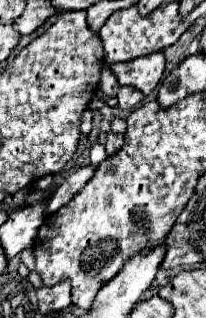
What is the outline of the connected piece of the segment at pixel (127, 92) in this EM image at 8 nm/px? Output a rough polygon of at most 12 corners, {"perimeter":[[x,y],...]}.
{"perimeter":[[121,86],[117,94],[119,108],[133,110],[145,100],[131,86]]}

